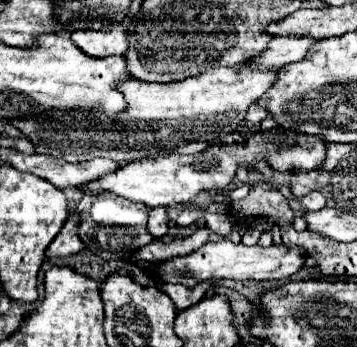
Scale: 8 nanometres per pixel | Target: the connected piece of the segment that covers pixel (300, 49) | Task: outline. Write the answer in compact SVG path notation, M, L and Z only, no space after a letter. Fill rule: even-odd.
M288 36L272 38L266 52L256 56L254 60L248 60L248 66L260 68L260 70L274 70L278 66L302 60L302 56L306 56L306 52L312 44L314 44L314 38L308 38L308 36L302 36L302 38L288 38Z

